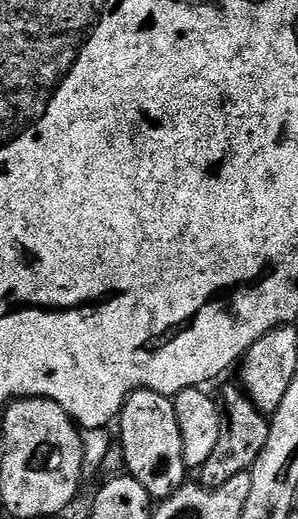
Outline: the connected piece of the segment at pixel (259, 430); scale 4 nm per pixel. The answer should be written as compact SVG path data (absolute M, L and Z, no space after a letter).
M238 384L235 385L227 385L220 393L217 393L221 432L215 450L209 455L209 460L197 471L197 477L200 477L198 480L204 489L225 487L225 483L229 483L229 479L234 479L235 476L250 471L255 466L255 460L261 455L261 451L265 451L265 443L269 439L271 423L268 414L261 412L251 402L246 389Z

